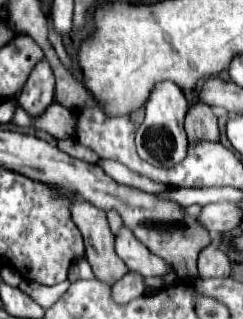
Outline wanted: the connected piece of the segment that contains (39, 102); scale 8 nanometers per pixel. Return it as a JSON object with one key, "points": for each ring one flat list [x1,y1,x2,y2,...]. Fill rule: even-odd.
{"points":[[47,58,35,64,29,80,25,82,21,94,17,96,21,108,25,108,29,114,37,116,41,114,51,102,53,102,53,88,55,88,55,76,51,70,51,64]]}

